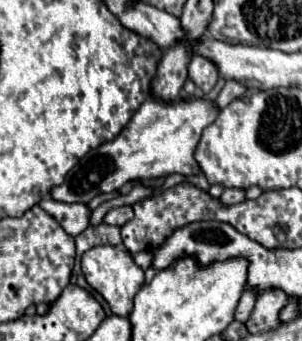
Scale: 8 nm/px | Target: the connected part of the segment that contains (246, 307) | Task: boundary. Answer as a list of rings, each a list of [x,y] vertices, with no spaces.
[[[243,291],[241,299],[239,299],[239,305],[235,309],[235,319],[245,323],[253,311],[253,305],[255,305],[255,293],[253,291]]]

